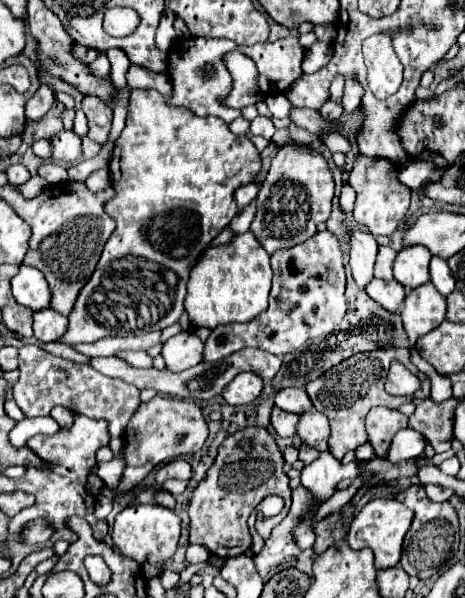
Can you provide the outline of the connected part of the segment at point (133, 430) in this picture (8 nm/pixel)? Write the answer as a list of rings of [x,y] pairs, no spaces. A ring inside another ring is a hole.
[[[154,396],[150,402],[142,404],[132,420],[126,426],[124,440],[126,440],[126,470],[122,474],[120,486],[116,492],[110,492],[108,488],[102,490],[102,494],[116,498],[116,494],[132,490],[136,484],[140,484],[146,474],[160,462],[176,458],[176,456],[188,456],[202,448],[202,444],[208,438],[208,426],[202,416],[202,410],[190,402],[190,400],[178,400],[178,398],[164,398]]]

